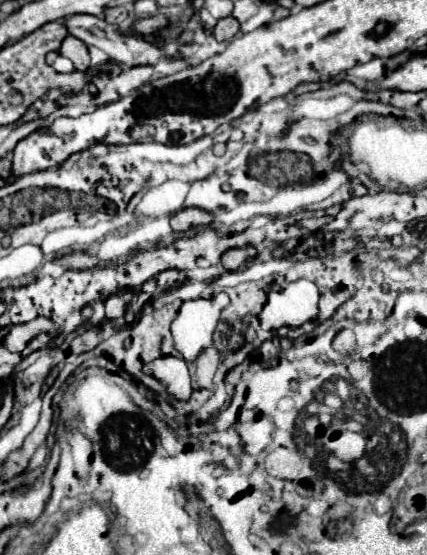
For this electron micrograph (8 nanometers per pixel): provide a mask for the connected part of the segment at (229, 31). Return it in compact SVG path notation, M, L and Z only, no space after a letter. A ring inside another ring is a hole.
M224 17L216 23L214 27L214 37L218 41L226 41L226 39L232 39L236 33L240 31L240 23L234 19L234 17Z

